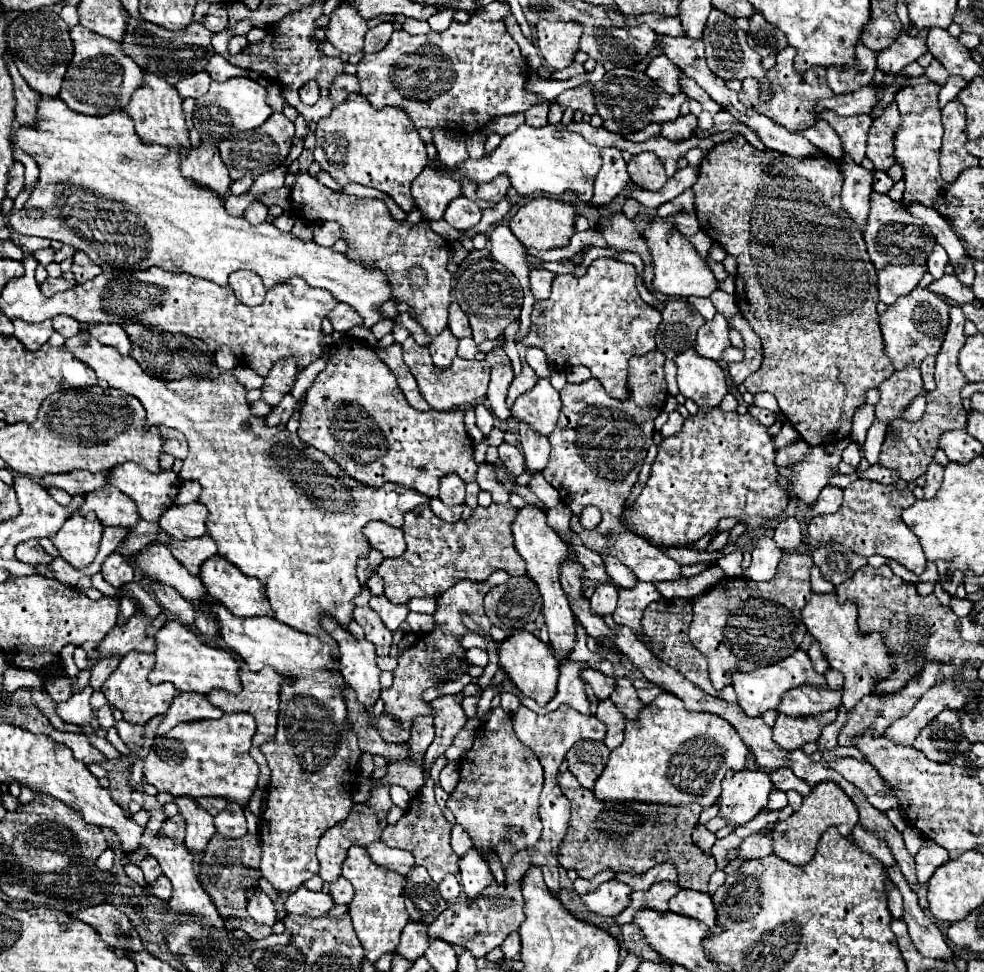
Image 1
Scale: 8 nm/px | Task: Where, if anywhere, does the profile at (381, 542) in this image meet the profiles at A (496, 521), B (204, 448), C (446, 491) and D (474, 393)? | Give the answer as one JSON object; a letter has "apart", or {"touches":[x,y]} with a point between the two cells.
{"A":{"touches":[405,544]},"B":{"touches":[376,520]},"C":"apart","D":"apart"}

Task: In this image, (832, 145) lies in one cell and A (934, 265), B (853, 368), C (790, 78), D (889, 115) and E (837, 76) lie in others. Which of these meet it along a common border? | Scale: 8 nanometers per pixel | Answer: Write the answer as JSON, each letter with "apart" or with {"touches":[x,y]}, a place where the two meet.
{"A":"apart","B":{"touches":[830,158]},"C":{"touches":[810,126]},"D":"apart","E":"apart"}

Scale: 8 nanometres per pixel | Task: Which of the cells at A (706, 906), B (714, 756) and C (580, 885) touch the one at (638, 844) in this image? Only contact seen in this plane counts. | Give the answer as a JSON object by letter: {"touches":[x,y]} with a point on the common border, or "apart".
{"A":{"touches":[694,889]},"B":{"touches":[645,802]},"C":{"touches":[597,873]}}

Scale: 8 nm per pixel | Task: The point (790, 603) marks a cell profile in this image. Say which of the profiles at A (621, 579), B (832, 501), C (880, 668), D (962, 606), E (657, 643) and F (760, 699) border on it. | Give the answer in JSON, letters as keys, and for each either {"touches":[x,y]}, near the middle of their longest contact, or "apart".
{"A":"apart","B":"apart","C":{"touches":[801,615]},"D":"apart","E":{"touches":[702,654]},"F":{"touches":[770,664]}}

